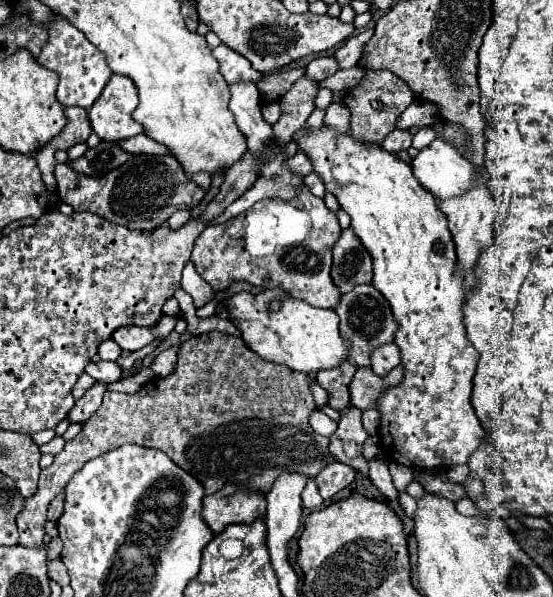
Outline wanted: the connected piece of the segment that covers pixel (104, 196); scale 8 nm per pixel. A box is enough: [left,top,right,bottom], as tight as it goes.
[55,155,205,231]

